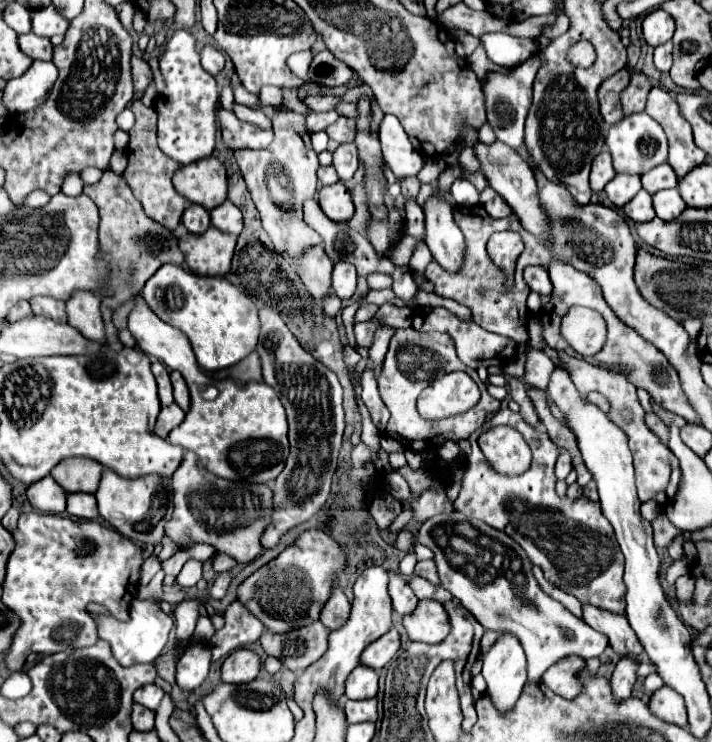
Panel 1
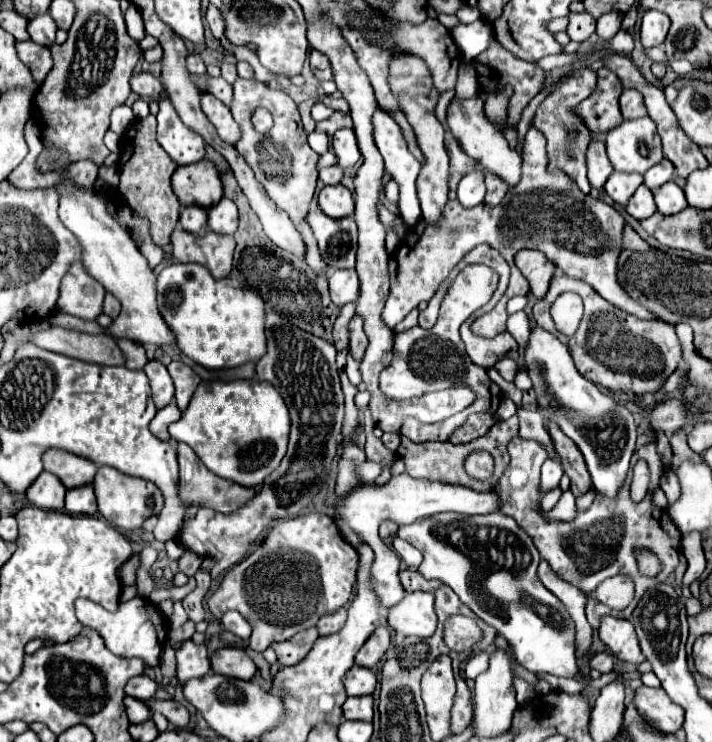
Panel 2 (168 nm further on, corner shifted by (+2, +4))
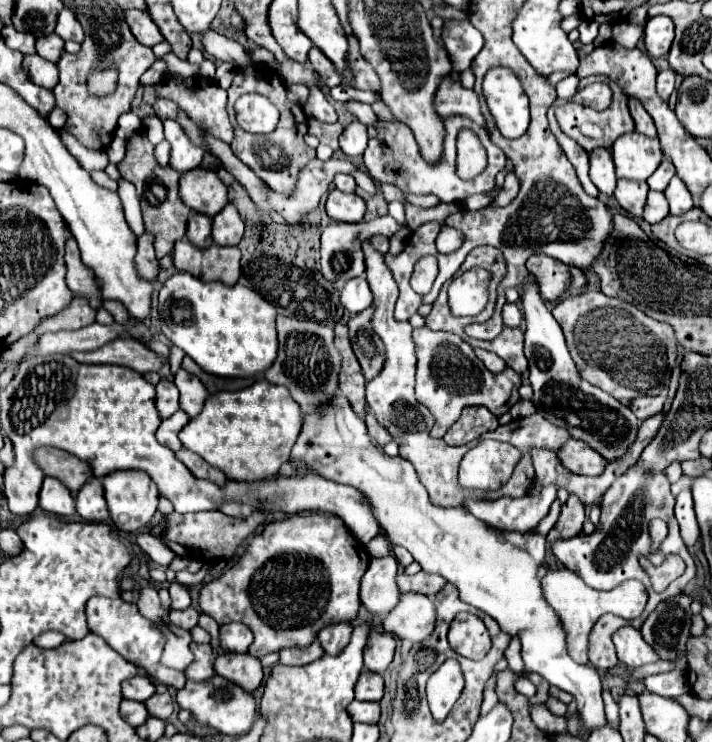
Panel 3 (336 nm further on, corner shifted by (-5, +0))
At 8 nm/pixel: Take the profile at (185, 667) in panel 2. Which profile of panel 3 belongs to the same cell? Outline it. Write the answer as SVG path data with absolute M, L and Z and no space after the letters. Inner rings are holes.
M190 644L190 650L194 652L194 662L188 666L186 676L196 680L196 682L204 682L208 678L214 676L214 662L212 662L212 646L210 644Z

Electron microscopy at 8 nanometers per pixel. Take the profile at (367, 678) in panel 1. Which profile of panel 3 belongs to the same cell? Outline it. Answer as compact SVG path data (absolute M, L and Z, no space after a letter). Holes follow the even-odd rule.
M362 670L358 682L356 682L356 700L374 700L378 702L384 692L384 680L380 674Z

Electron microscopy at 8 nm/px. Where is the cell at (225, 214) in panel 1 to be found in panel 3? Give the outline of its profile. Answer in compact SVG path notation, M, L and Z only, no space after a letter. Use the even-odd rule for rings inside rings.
M234 204L224 206L224 210L212 218L212 238L218 246L236 246L242 240L242 234L244 222Z

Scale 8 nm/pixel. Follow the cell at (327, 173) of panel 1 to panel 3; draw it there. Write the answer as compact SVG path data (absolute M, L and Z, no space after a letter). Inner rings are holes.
M336 174L334 186L342 192L354 192L356 190L356 180L350 174Z

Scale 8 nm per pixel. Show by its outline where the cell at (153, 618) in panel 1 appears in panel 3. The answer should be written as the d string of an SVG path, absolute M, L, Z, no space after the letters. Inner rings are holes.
M90 598L86 604L86 618L88 618L88 628L90 632L102 636L120 656L124 656L128 662L134 662L138 668L142 668L152 680L162 682L166 686L174 686L176 690L184 688L186 676L178 670L172 670L168 666L160 664L162 658L162 650L164 650L164 642L166 638L162 636L162 632L156 628L156 624L152 624L150 620L146 620L140 612L136 604L126 604L120 598L110 600L110 598Z

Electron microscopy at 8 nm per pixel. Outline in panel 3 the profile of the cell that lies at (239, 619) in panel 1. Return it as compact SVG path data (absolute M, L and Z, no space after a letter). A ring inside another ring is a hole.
M240 622L220 626L220 644L228 652L246 652L252 640L254 640L252 630L248 630L248 626Z

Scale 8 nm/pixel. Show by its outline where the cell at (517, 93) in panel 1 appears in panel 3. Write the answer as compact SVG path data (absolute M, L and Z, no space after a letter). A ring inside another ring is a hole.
M584 20L578 27L580 41L583 44L592 44L599 32L599 24L594 21Z

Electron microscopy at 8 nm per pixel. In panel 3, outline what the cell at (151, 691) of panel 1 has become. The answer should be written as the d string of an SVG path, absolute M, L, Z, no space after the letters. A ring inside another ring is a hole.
M144 674L136 676L136 678L130 678L128 682L124 682L122 686L122 694L124 698L128 700L136 700L136 702L146 702L152 694L156 692L156 686L152 684L152 680Z

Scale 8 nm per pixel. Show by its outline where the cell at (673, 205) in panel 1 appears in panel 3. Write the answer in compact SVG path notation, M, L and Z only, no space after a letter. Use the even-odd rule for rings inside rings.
M674 176L670 180L670 184L664 190L664 194L666 194L666 200L670 204L670 214L674 214L674 216L680 216L680 214L684 214L684 212L694 208L692 196L690 196L688 188L684 186L684 182L680 182L678 176Z

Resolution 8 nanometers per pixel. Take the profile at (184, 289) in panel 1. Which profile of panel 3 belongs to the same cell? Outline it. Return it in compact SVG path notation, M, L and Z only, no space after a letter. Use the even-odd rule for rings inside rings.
M178 272L164 282L158 302L164 336L208 374L248 378L268 370L276 360L276 308L248 286L202 282L188 272Z

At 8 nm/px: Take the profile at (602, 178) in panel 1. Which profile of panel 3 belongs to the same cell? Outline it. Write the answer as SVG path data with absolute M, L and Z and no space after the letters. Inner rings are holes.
M596 148L590 152L590 178L602 194L612 196L618 178L614 172L614 162L612 162L610 150Z

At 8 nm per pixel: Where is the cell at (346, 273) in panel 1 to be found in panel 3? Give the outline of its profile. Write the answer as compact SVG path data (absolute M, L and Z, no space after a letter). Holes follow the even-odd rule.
M356 276L352 280L348 280L340 292L340 302L342 306L352 312L358 314L362 310L366 310L372 304L372 292L368 288L368 282L364 276Z

